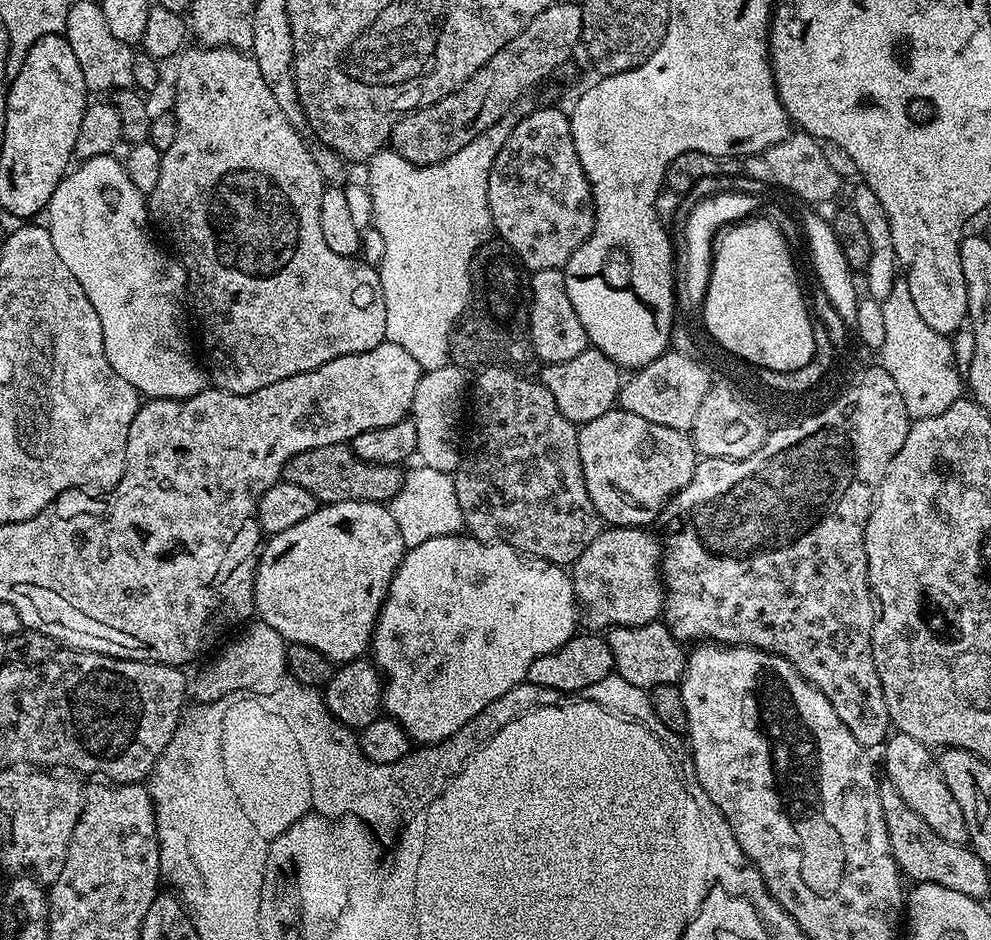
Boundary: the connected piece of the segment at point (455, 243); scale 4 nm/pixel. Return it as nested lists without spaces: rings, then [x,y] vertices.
[[[525,98],[517,102],[510,110],[506,110],[506,114],[502,114],[502,118],[494,126],[490,126],[490,130],[482,130],[482,134],[478,134],[478,138],[474,138],[474,142],[470,142],[466,146],[462,146],[454,154],[450,154],[442,162],[431,164],[430,166],[418,166],[414,162],[406,162],[406,158],[402,158],[402,154],[393,152],[391,147],[385,146],[376,152],[367,160],[366,168],[368,168],[368,196],[372,199],[372,212],[376,215],[376,232],[380,235],[380,240],[384,243],[384,253],[380,256],[380,264],[378,263],[378,271],[380,273],[380,281],[382,282],[382,294],[386,298],[386,334],[385,341],[394,346],[402,346],[402,350],[410,353],[410,358],[414,358],[414,362],[418,362],[421,370],[428,372],[444,367],[450,362],[448,355],[448,340],[452,337],[452,330],[456,327],[457,320],[463,316],[464,311],[468,309],[468,301],[472,299],[472,279],[470,278],[470,262],[474,258],[474,254],[490,239],[493,239],[494,229],[492,227],[492,215],[488,209],[488,179],[490,178],[490,170],[494,166],[494,158],[498,154],[498,150],[502,150],[502,146],[506,142],[506,138],[510,138],[510,134],[514,130],[514,126],[518,126],[518,122],[522,122],[522,118],[526,118],[532,112],[534,107],[533,101]]]

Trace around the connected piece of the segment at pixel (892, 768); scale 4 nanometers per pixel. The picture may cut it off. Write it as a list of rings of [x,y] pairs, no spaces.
[[[893,731],[882,745],[884,752],[884,772],[883,775],[892,783],[894,790],[938,834],[938,838],[946,838],[946,842],[955,844],[968,844],[968,831],[966,830],[966,818],[962,818],[962,809],[959,808],[954,794],[950,794],[950,786],[946,786],[946,778],[942,778],[937,757],[933,749],[927,748],[922,742],[910,738],[910,734],[902,734]]]

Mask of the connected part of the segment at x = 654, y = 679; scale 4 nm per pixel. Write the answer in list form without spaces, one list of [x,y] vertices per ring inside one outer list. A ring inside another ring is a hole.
[[[657,622],[637,628],[614,628],[607,633],[610,654],[614,654],[614,672],[630,686],[651,690],[667,684],[679,684],[684,679],[686,652],[681,641],[670,634],[667,624]]]

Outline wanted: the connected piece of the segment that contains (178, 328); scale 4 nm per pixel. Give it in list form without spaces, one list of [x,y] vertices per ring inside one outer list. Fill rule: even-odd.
[[[109,154],[80,160],[64,175],[48,203],[46,227],[54,242],[54,250],[58,250],[58,258],[62,258],[66,270],[78,278],[82,294],[90,298],[90,306],[94,306],[98,322],[102,322],[106,362],[114,366],[114,374],[118,374],[118,378],[126,378],[141,397],[185,400],[206,387],[205,369],[199,359],[196,361],[192,357],[192,344],[184,333],[184,304],[186,308],[190,296],[188,276],[179,259],[171,255],[168,257],[156,245],[145,193],[134,186],[123,163],[116,158]]]

